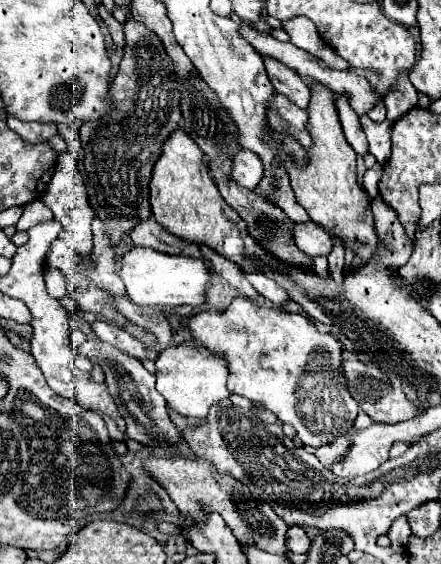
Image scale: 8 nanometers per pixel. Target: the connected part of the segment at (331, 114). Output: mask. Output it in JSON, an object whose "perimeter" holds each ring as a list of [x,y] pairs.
{"perimeter":[[[320,82],[310,84],[306,130],[312,136],[312,146],[306,150],[308,164],[300,168],[296,166],[292,156],[286,154],[284,168],[290,176],[290,184],[296,194],[296,200],[300,206],[304,206],[308,216],[326,230],[336,228],[336,232],[340,232],[342,242],[350,246],[362,262],[368,262],[370,256],[376,252],[378,236],[374,232],[374,220],[372,220],[372,210],[368,206],[368,196],[356,182],[356,152],[344,140],[344,132],[336,110],[336,98],[340,98],[340,94],[330,90],[328,86]]]}

